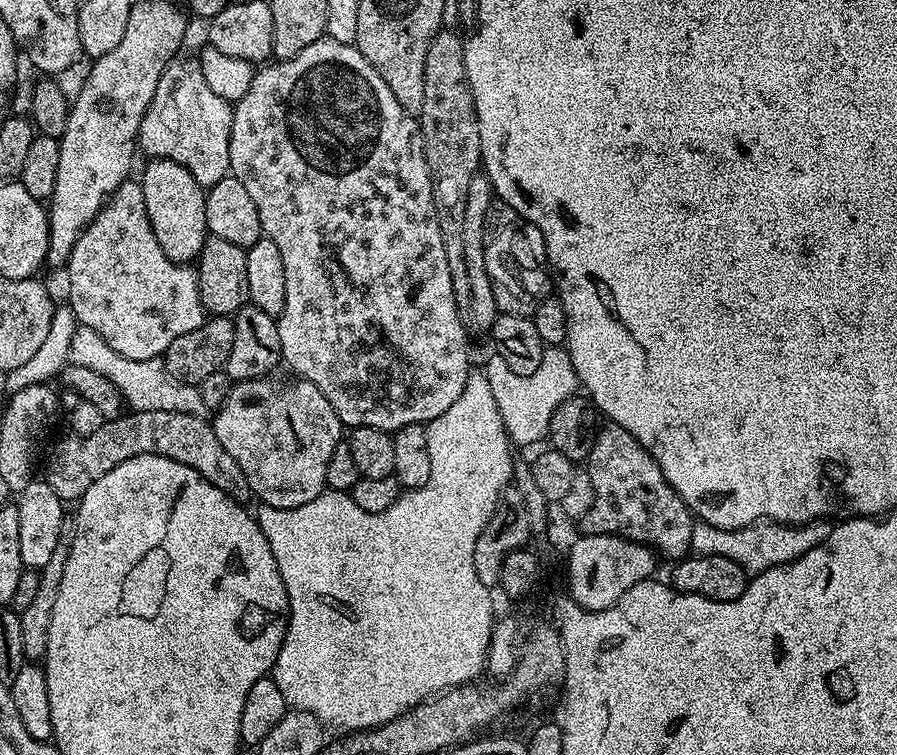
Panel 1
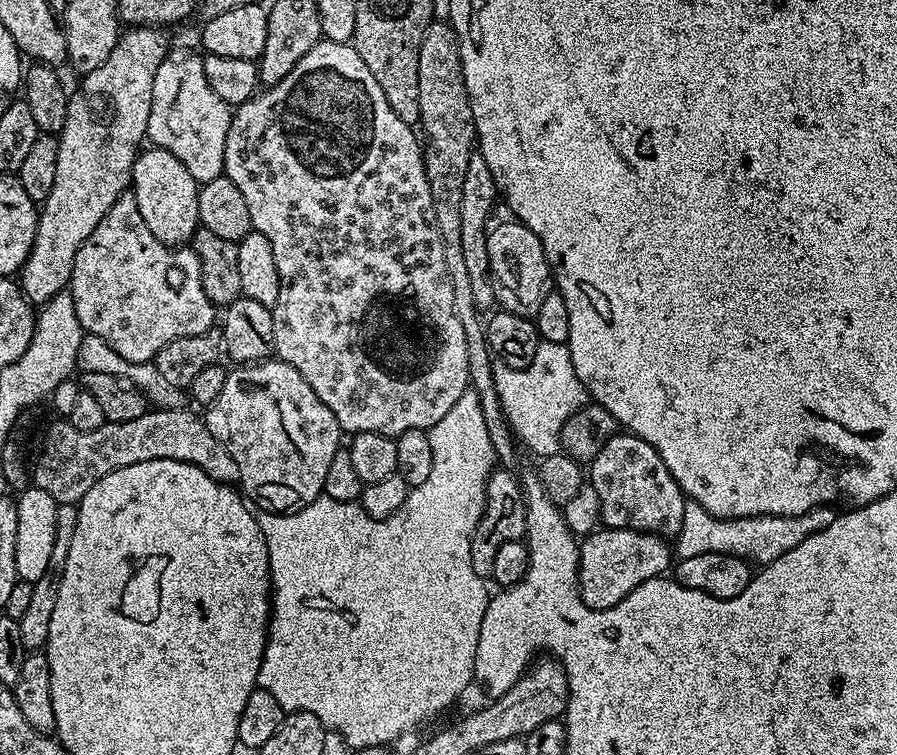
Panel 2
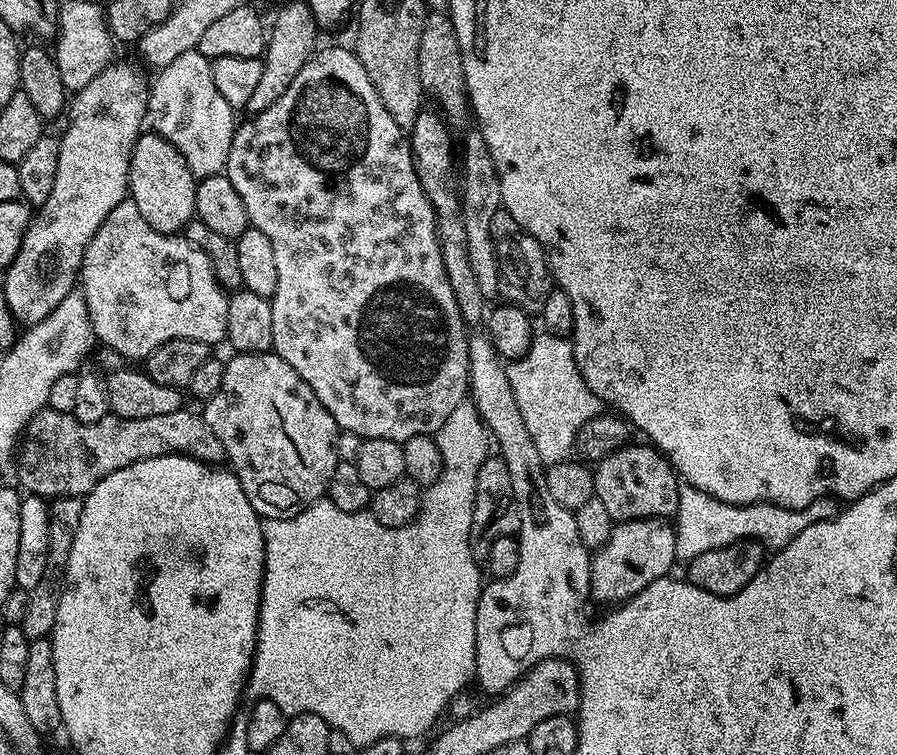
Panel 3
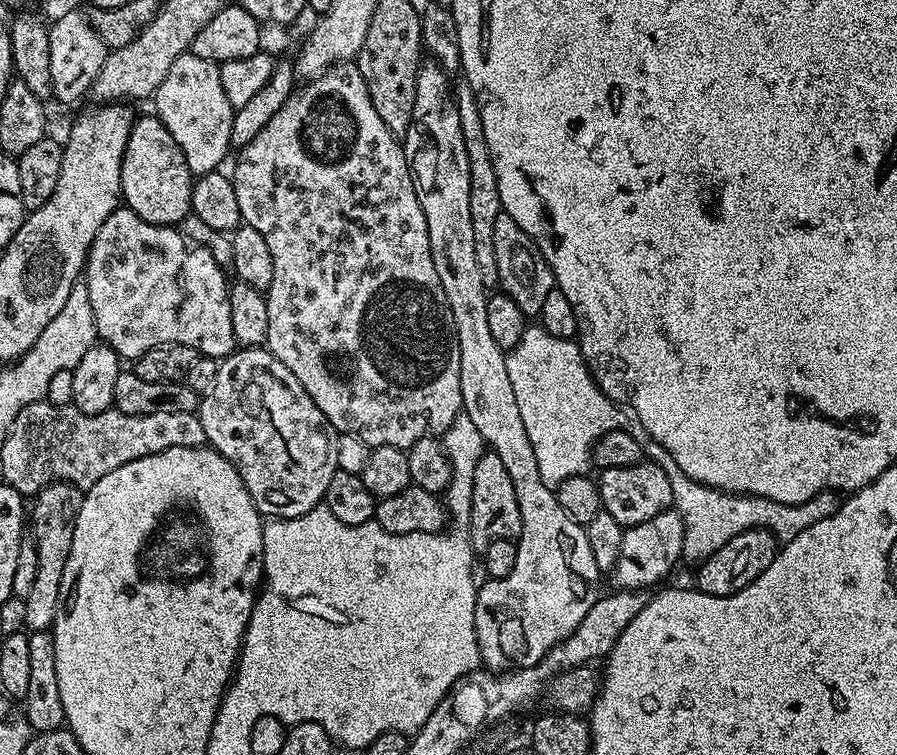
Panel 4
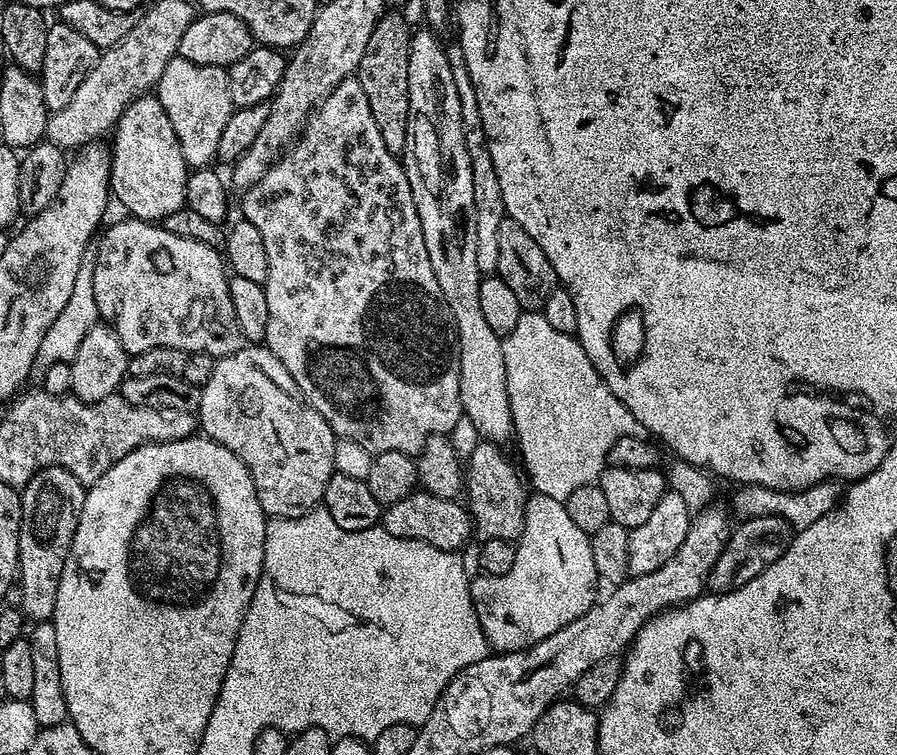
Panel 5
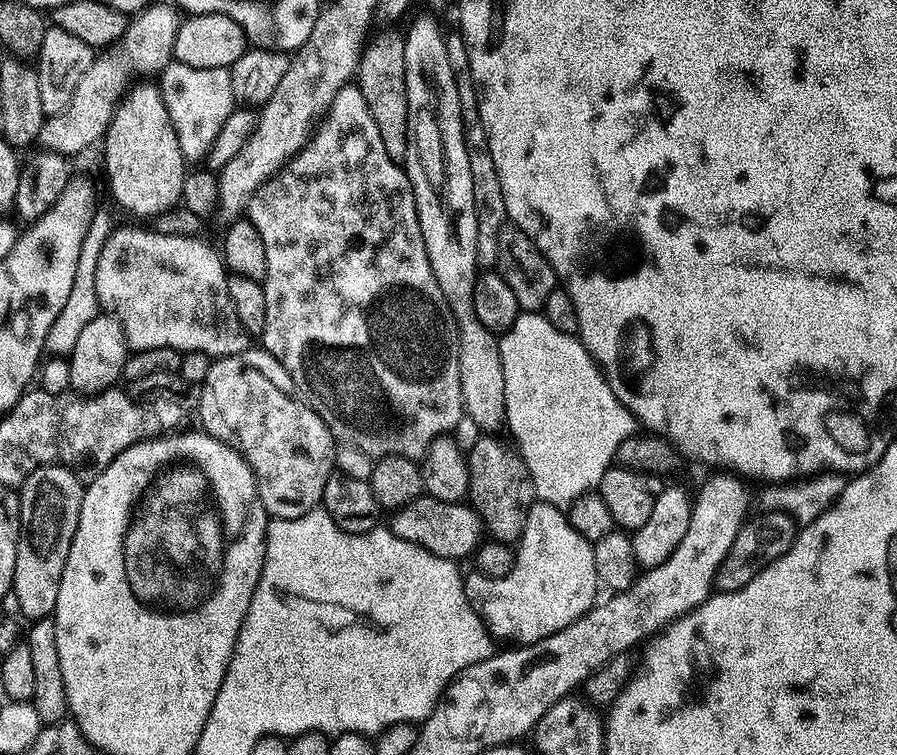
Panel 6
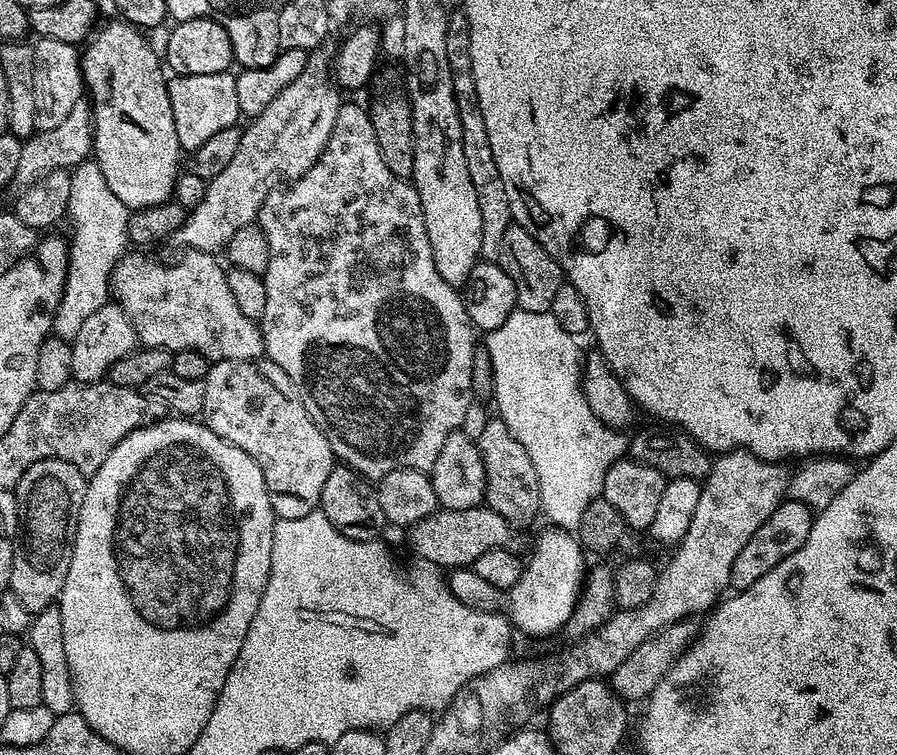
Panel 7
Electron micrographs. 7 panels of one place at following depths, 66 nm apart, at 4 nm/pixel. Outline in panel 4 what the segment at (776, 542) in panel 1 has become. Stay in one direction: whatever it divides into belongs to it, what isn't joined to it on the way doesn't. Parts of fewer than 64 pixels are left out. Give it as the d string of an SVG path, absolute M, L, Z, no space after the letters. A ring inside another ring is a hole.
M645 439L643 445L645 457L651 463L660 464L662 470L666 470L666 474L670 478L672 503L675 511L680 513L684 527L683 559L685 561L705 560L710 554L714 554L714 550L726 546L726 542L730 542L730 538L755 528L770 530L780 542L793 540L795 536L802 534L802 530L814 526L814 522L822 522L822 518L833 516L842 503L841 497L837 493L827 490L814 494L814 498L801 504L783 504L761 496L737 496L734 492L711 488L687 476L678 466L678 462L674 462L674 458L670 458L670 450L666 450L666 446L650 439Z

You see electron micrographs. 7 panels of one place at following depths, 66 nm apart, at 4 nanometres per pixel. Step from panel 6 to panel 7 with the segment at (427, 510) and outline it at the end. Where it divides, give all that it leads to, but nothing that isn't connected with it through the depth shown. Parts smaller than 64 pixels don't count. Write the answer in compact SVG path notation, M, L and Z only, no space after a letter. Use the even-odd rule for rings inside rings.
M487 506L470 510L440 508L407 529L408 540L421 561L436 565L441 570L469 567L485 550L509 547L514 529L502 514L494 514Z

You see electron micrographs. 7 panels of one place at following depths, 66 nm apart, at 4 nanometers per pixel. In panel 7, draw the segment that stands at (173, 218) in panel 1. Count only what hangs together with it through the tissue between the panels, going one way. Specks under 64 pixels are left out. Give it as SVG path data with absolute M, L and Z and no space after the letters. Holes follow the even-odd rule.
M112 18L109 24L102 24L103 23L88 37L86 43L83 45L80 58L80 70L84 73L84 83L90 96L92 92L90 104L92 109L92 151L94 153L94 161L101 168L102 175L106 178L107 185L110 186L110 189L122 200L128 209L135 210L137 208L158 206L159 204L166 203L173 199L176 191L176 178L182 171L182 165L180 165L182 149L178 142L178 134L174 130L174 110L170 110L170 94L168 93L166 72L162 67L162 60L158 55L157 49L155 52L155 50L148 45L148 40L144 37L147 35L145 35L141 29L119 18Z

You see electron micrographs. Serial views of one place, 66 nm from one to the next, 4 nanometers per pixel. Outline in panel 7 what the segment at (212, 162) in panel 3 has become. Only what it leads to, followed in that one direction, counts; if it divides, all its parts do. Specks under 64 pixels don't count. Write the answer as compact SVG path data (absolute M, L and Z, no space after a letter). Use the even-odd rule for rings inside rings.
M236 72L218 74L173 75L168 80L170 110L174 110L174 130L185 153L191 154L202 142L221 130L233 127L241 119L236 93ZM237 120L237 121L236 121Z

